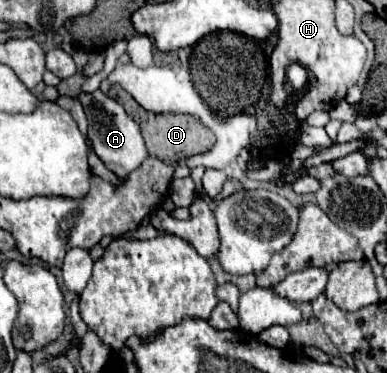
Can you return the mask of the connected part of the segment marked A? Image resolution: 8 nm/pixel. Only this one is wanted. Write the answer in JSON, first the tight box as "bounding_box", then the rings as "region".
{"bounding_box":[79,89,147,177],"region":[[[101,89],[93,93],[79,93],[79,101],[87,115],[89,139],[93,143],[93,149],[99,155],[99,159],[107,165],[107,169],[111,169],[117,177],[123,177],[133,169],[137,169],[147,157],[147,149],[145,149],[145,141],[141,137],[139,125],[125,113],[125,109],[115,99],[101,93]]]}

